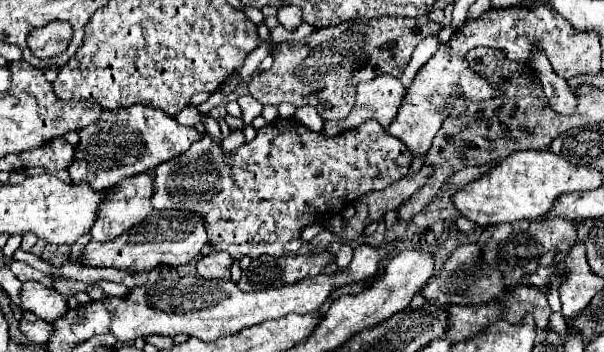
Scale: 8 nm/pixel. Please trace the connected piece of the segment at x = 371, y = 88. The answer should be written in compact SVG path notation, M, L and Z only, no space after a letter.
M379 76L365 86L357 86L355 108L345 120L349 128L359 126L365 120L377 120L383 128L387 128L397 116L405 98L405 88L393 76Z

